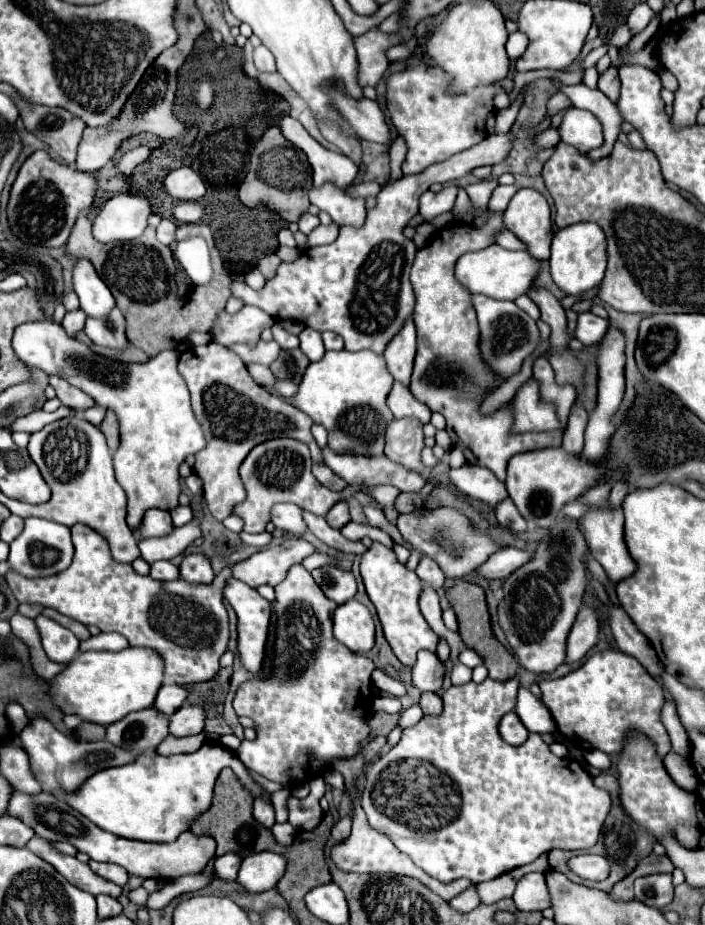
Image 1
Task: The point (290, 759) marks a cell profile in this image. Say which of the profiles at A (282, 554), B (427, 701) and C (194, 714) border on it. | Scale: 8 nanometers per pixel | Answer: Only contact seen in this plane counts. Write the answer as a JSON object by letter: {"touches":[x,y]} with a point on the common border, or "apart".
{"A":{"touches":[286,573]},"B":"apart","C":"apart"}

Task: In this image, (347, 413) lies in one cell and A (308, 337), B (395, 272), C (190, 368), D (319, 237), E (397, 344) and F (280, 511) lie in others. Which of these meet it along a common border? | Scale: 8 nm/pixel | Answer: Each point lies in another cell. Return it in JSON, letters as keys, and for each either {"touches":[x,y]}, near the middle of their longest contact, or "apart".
{"A":{"touches":[319,358]},"B":{"touches":[361,350]},"C":{"touches":[300,410]},"D":"apart","E":{"touches":[386,367]},"F":"apart"}

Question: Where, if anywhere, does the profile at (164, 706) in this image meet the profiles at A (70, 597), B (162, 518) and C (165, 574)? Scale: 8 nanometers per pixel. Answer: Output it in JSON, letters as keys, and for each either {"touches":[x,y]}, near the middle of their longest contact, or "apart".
{"A":{"touches":[176,683]},"B":"apart","C":"apart"}

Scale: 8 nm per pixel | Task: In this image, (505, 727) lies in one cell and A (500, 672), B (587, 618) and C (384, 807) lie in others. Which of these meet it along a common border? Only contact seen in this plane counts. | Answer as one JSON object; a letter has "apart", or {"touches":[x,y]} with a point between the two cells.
{"A":"apart","B":"apart","C":{"touches":[502,737]}}

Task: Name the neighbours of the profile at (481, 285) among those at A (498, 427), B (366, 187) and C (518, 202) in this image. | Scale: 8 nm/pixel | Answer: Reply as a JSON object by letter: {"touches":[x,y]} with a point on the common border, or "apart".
{"A":{"touches":[458,259]},"B":"apart","C":{"touches":[532,256]}}

